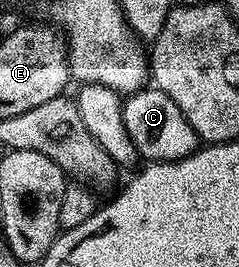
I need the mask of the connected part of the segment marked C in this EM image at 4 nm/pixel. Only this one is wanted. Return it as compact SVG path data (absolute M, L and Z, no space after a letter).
M145 88L124 98L124 123L126 132L134 140L136 151L141 159L153 162L177 162L190 156L201 145L200 137L182 116L178 104L170 100L166 92L155 88Z

